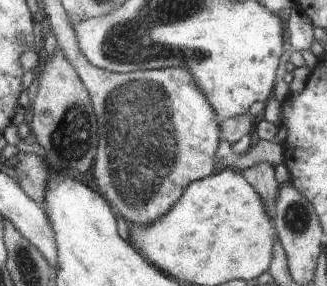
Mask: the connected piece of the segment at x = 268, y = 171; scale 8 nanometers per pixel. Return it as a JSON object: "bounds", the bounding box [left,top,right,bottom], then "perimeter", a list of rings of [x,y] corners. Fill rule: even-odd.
{"bounds":[242,162,280,220],"perimeter":[[[259,162],[259,164],[242,171],[243,176],[262,195],[271,220],[275,218],[275,203],[280,188],[277,180],[275,180],[274,170],[275,168],[269,162]]]}

